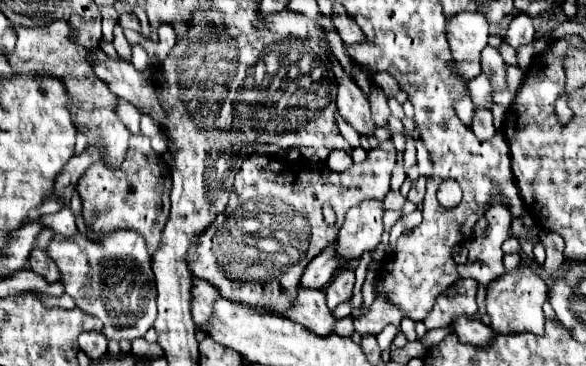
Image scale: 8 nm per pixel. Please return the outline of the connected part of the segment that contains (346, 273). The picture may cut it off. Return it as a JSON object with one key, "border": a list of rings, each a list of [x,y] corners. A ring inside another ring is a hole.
{"border":[[[343,269],[341,273],[337,273],[335,279],[325,287],[329,309],[335,309],[339,303],[351,299],[353,285],[355,285],[355,271],[353,269]]]}

